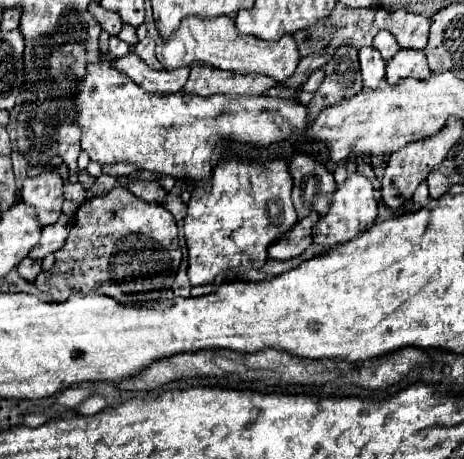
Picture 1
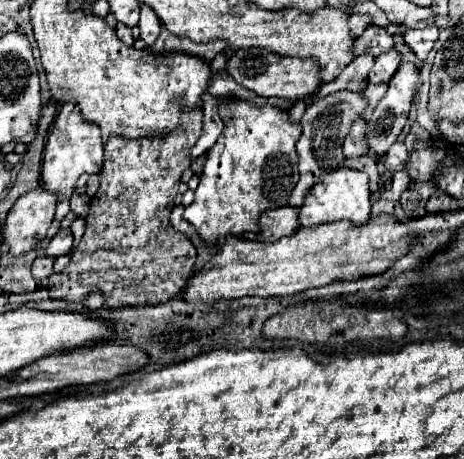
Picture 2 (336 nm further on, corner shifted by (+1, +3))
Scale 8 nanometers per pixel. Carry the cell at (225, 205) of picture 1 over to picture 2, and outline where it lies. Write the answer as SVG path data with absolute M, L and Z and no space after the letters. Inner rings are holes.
M233 99L221 105L221 119L225 123L223 133L207 153L207 161L205 161L193 203L183 211L183 219L197 229L197 233L205 243L217 243L225 235L241 235L247 231L259 233L259 225L257 225L259 215L265 209L283 207L299 179L299 169L297 169L299 157L295 151L295 143L301 135L301 123L293 123L285 107L269 105L269 103L261 107L249 101Z

